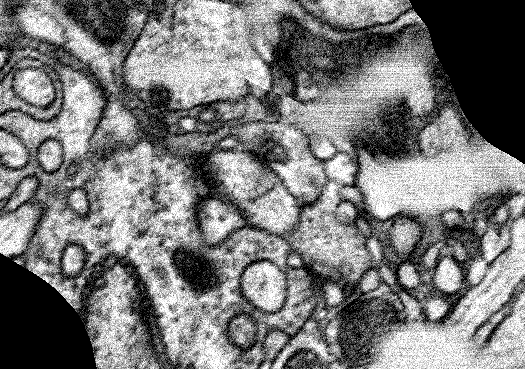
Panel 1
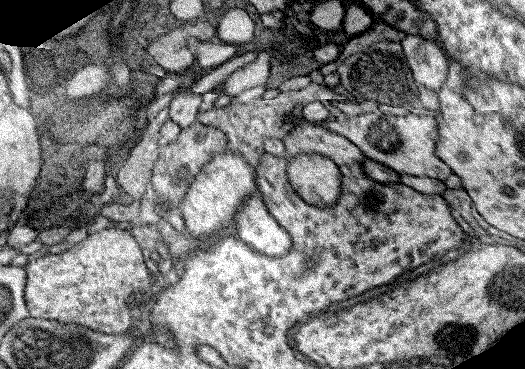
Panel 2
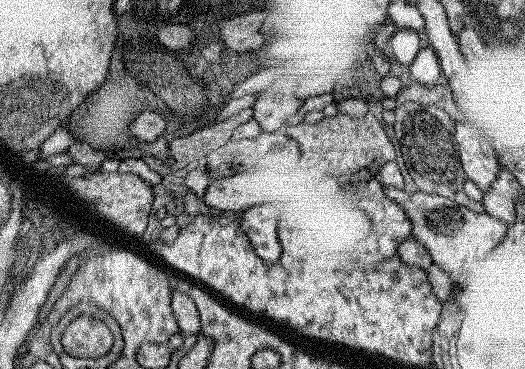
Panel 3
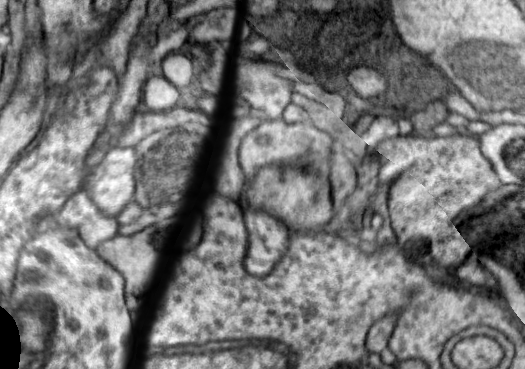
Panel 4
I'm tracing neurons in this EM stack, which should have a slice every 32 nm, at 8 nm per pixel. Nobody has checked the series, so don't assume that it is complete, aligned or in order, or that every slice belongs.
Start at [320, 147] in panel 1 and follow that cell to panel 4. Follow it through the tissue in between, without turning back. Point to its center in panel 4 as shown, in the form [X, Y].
[293, 113]

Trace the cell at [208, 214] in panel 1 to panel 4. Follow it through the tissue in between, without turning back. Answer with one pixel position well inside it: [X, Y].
[269, 235]

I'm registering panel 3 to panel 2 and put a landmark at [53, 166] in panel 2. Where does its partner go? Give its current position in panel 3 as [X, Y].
[117, 89]

